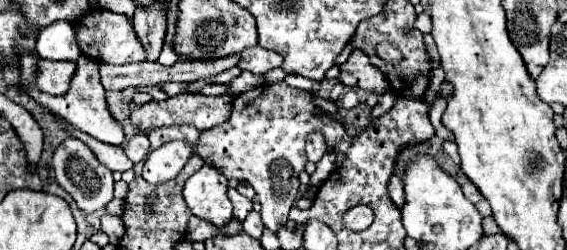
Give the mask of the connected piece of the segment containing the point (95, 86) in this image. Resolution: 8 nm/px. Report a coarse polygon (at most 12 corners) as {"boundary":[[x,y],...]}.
{"boundary":[[20,57],[28,95],[68,125],[108,145],[122,145],[122,123],[96,79],[98,63],[80,57],[62,97],[33,81],[37,60]]}

